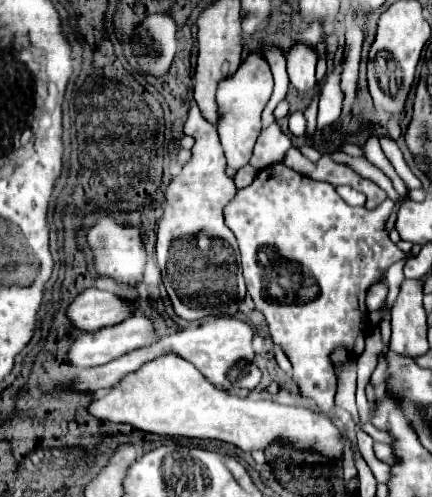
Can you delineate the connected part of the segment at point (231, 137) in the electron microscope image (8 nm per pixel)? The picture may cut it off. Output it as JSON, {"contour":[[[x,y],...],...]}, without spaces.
{"contour":[[[256,51],[248,53],[248,57],[242,61],[242,65],[240,65],[240,69],[236,69],[236,73],[232,73],[230,77],[224,77],[218,83],[218,93],[216,93],[218,115],[220,115],[218,117],[218,135],[220,135],[222,149],[226,153],[226,161],[232,169],[240,169],[248,163],[248,159],[252,155],[252,147],[262,131],[260,115],[262,115],[262,109],[266,107],[270,95],[272,95],[272,73],[270,73],[266,59]]]}

